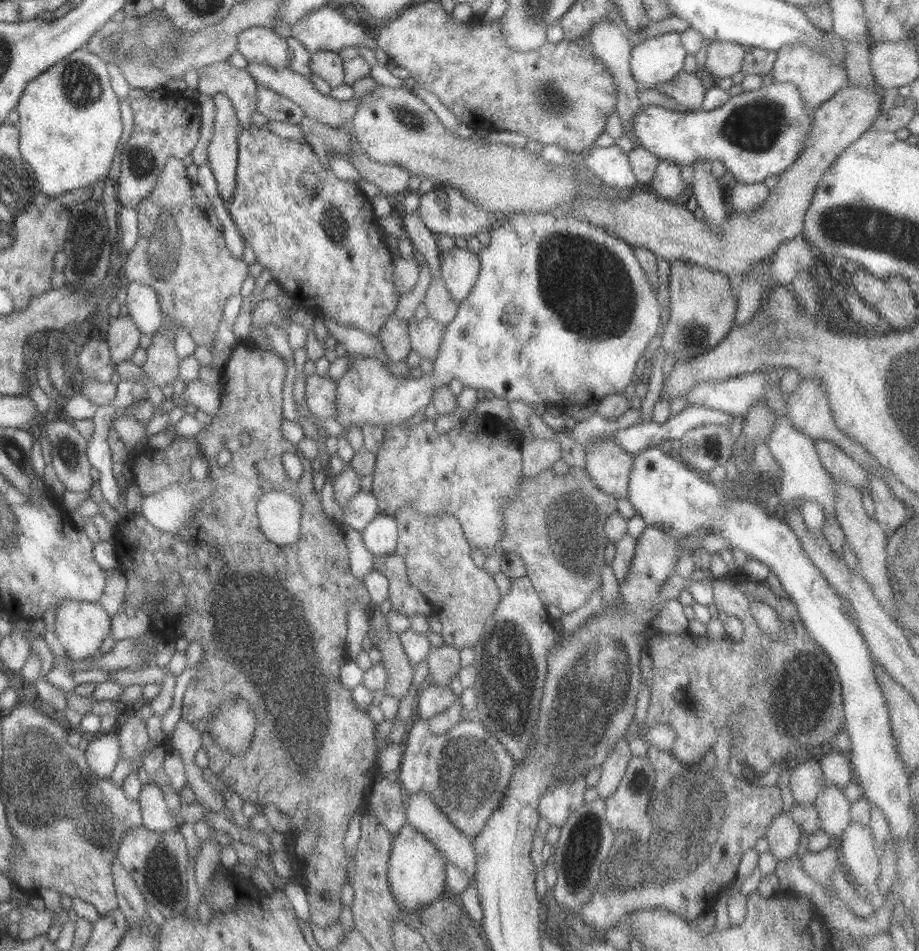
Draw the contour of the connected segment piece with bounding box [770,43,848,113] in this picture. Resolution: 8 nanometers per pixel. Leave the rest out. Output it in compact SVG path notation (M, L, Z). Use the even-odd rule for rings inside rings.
M787 44L776 51L776 58L773 61L771 75L773 83L791 84L797 89L798 95L804 102L805 110L809 113L816 110L822 102L831 98L835 92L848 84L845 67L836 63L821 52L817 52L813 46L807 44Z

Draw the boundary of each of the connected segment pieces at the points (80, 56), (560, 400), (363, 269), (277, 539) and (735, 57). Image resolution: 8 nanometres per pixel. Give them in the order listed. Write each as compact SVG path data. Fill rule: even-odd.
M83 46L47 67L47 70L32 78L23 88L14 109L18 115L18 151L35 174L41 192L48 197L58 197L85 187L92 188L92 184L101 176L107 178L118 140L122 136L120 100L112 91L109 80L106 63L89 53L87 46Z
M523 213L507 214L502 220L496 222L490 228L489 242L478 252L479 270L467 293L467 296L458 302L455 316L445 327L443 338L438 346L435 358L432 360L432 373L423 375L420 378L393 376L388 367L381 364L376 358L355 358L347 355L350 365L341 375L341 378L335 382L336 394L336 418L347 431L350 424L355 424L359 428L366 424L367 426L401 426L409 420L414 413L422 410L429 401L431 395L438 386L448 385L453 378L463 387L473 388L473 390L489 390L494 397L502 398L506 401L520 400L525 404L535 405L539 408L544 405L565 408L571 404L582 404L591 406L598 403L608 394L626 394L634 389L634 383L631 379L635 370L635 362L646 350L646 346L652 336L660 332L660 312L662 308L657 304L655 294L657 291L651 288L650 282L647 282L646 275L633 255L631 245L612 235L603 227L597 226L592 222L574 217L573 215L561 215L558 213Z
M255 126L241 130L236 137L237 154L234 193L232 198L225 204L225 207L236 226L236 232L239 232L242 242L251 248L253 258L255 258L257 264L269 271L271 278L277 282L284 292L284 297L290 303L304 307L309 313L316 313L318 316L326 315L339 326L354 328L377 338L378 332L386 322L387 317L394 314L394 308L398 301L398 292L394 287L390 252L385 244L384 234L376 224L375 215L370 208L370 200L365 196L365 187L352 181L337 179L330 169L320 163L310 144L299 144L289 139L281 139L277 135L269 133L266 128Z
M265 491L255 506L258 527L266 540L283 547L299 539L301 508L299 501L287 493Z
M711 42L706 48L704 70L716 79L730 78L740 71L745 50L739 44Z

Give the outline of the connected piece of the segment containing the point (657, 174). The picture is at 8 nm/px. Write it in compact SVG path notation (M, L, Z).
M658 159L649 186L657 197L675 203L685 197L688 188L679 177L679 165L663 159Z

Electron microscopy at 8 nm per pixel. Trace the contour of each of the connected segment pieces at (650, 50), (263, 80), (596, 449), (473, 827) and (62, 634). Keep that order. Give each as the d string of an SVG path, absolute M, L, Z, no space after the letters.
M675 32L664 33L661 35L645 38L639 42L635 48L630 50L630 70L633 80L638 84L639 90L651 90L658 84L671 82L672 78L681 71L686 52L681 47L681 36Z
M247 63L245 70L251 75L255 84L263 85L266 89L290 100L293 104L297 104L297 107L303 111L303 115L305 115L306 118L321 122L321 124L331 129L343 129L344 126L350 125L358 98L365 93L370 93L373 89L376 89L378 85L373 78L368 75L357 78L357 80L351 84L351 89L353 89L352 98L346 101L336 101L329 95L323 96L323 94L317 92L313 88L312 82L305 77L305 74L301 75L288 68L270 68L267 67L267 65L261 65L261 63Z
M608 439L589 441L584 452L587 478L613 499L626 499L632 456Z
M472 716L439 736L428 731L425 719L413 717L402 745L398 769L404 795L428 796L452 826L471 842L502 799L516 763Z
M63 601L55 608L53 619L53 636L59 641L64 656L74 661L88 656L93 657L103 637L110 630L111 618L96 602Z

